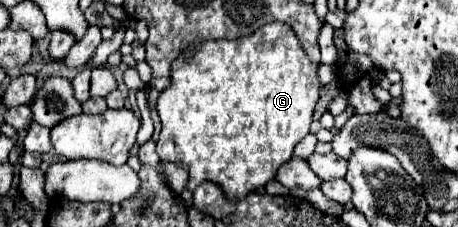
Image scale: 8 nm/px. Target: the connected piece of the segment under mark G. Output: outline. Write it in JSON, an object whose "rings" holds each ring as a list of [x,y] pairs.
{"rings":[[[283,22],[265,24],[257,32],[249,34],[249,36],[243,36],[243,38],[235,38],[235,40],[195,40],[193,44],[189,44],[179,54],[179,58],[171,64],[171,86],[165,88],[159,94],[159,100],[157,100],[157,112],[159,112],[161,124],[163,124],[159,140],[157,140],[157,154],[159,154],[161,160],[179,164],[179,166],[189,170],[187,190],[180,194],[183,201],[189,204],[185,205],[187,208],[193,204],[195,188],[202,182],[205,182],[205,180],[211,180],[211,182],[219,184],[223,188],[225,196],[229,196],[231,200],[241,200],[241,196],[247,196],[249,192],[255,192],[257,188],[263,188],[275,176],[277,168],[281,164],[285,164],[293,156],[295,144],[309,134],[309,126],[311,126],[311,120],[313,120],[313,110],[315,110],[315,104],[319,100],[319,86],[321,86],[319,76],[317,76],[317,68],[319,68],[319,64],[315,64],[315,62],[311,62],[307,58],[307,54],[301,48],[295,32],[287,24],[283,24]]]}

